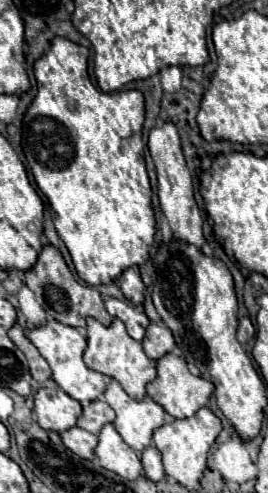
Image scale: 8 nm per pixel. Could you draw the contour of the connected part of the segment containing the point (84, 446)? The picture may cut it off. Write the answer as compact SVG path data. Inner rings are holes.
M72 427L72 429L64 431L64 433L60 433L60 437L62 437L62 443L70 451L74 451L76 455L80 455L82 459L88 459L88 461L96 459L96 453L94 453L94 449L98 445L98 437L96 435L84 431L80 427Z

